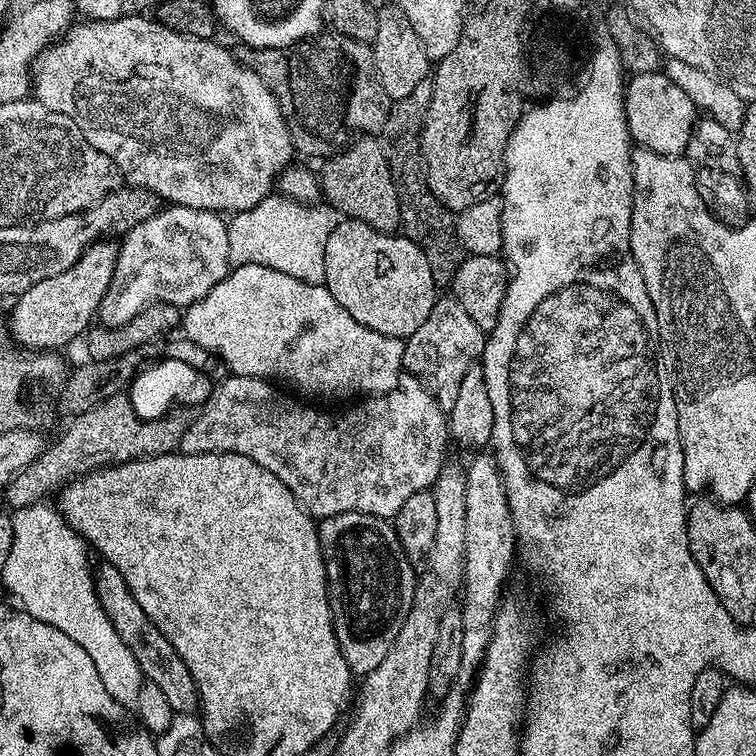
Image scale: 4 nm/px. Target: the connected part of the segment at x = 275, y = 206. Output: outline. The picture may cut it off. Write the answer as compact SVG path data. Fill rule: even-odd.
M279 194L267 196L258 206L237 212L227 221L233 265L257 264L282 270L307 284L323 284L326 274L326 238L336 228L338 213L324 202L289 200Z

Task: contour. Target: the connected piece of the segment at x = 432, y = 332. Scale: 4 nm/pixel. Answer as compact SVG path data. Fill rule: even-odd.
M455 298L437 299L434 310L430 310L430 318L414 330L404 340L404 367L405 373L411 374L432 393L440 409L448 414L457 401L458 388L466 372L483 357L486 334L462 310L462 306Z

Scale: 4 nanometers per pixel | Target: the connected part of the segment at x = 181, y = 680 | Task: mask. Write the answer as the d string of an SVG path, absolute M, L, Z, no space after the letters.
M101 563L99 567L94 579L100 605L106 610L110 622L114 622L114 630L118 630L122 642L126 642L130 654L134 654L134 658L138 658L138 666L142 670L145 681L158 686L158 690L162 690L166 702L170 702L173 713L195 713L198 708L198 693L194 674L190 674L190 670L186 670L186 662L182 662L182 658L178 658L178 650L174 650L174 646L170 646L170 642L164 637L162 630L158 630L158 626L154 626L154 622L150 622L150 618L146 618L142 606L138 606L131 590L126 586L122 574L118 574L118 570L114 570L114 566L106 563Z

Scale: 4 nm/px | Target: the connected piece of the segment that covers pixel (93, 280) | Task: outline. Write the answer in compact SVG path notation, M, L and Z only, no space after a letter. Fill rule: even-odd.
M108 238L91 244L84 256L78 258L74 266L70 266L70 270L62 270L62 274L46 278L15 297L13 304L16 305L12 308L12 316L10 315L10 331L17 345L47 352L64 350L71 340L78 339L80 335L81 339L97 319L102 298L106 298L106 290L110 290L117 251L117 245Z

